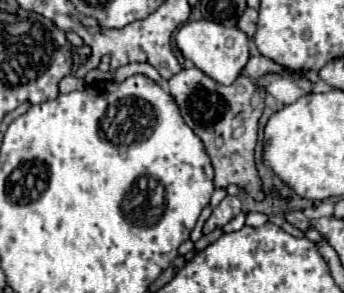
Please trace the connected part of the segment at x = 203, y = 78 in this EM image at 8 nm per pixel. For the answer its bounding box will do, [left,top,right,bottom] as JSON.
[166,68,266,202]

